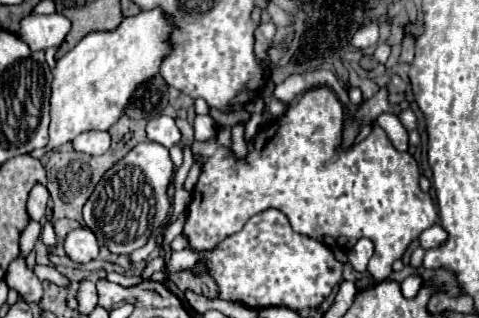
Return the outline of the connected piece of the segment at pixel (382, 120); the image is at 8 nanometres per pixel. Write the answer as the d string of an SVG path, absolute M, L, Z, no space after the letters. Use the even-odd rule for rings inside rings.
M385 112L376 119L377 124L385 131L388 139L398 151L408 149L408 131L402 127L400 119L393 112ZM406 133L406 135L404 135Z

